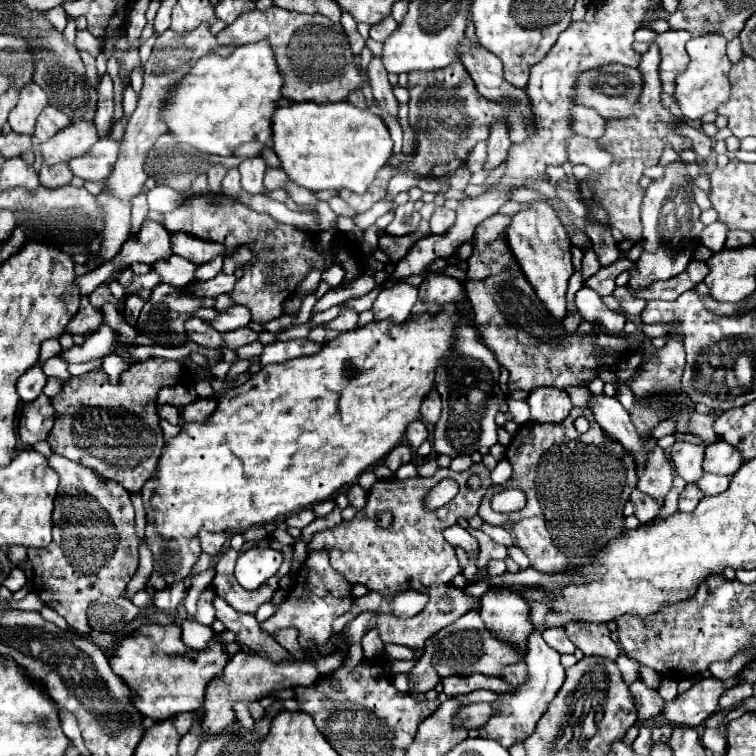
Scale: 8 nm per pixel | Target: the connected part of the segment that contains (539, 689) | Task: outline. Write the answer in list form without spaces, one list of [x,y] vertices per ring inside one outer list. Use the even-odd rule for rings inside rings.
[[[530,602],[530,620],[534,624],[534,632],[530,634],[528,652],[524,656],[524,662],[528,668],[528,678],[524,684],[516,686],[514,690],[498,694],[498,700],[492,702],[494,714],[490,716],[486,726],[482,726],[478,730],[480,738],[498,740],[504,748],[510,748],[512,744],[522,742],[524,738],[528,738],[534,732],[538,720],[542,718],[550,700],[556,696],[556,692],[560,690],[560,686],[564,682],[564,668],[560,666],[560,654],[556,650],[550,650],[550,646],[542,640],[542,618],[546,618],[546,606],[542,606],[542,602]]]

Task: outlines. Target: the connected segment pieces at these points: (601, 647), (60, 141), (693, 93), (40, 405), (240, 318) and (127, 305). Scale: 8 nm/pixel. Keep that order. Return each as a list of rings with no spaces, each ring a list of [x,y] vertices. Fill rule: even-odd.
[[[570,622],[564,628],[566,636],[584,652],[584,656],[602,656],[616,660],[620,654],[618,644],[610,638],[610,630],[606,624],[582,624]]]
[[[84,120],[74,122],[40,146],[42,164],[54,166],[60,162],[68,162],[76,156],[82,156],[96,140],[98,140],[98,132],[92,122],[84,122]]]
[[[708,34],[702,38],[692,38],[686,50],[690,56],[690,64],[686,66],[684,72],[678,74],[676,90],[672,96],[678,108],[682,110],[684,120],[700,120],[706,112],[714,112],[730,96],[730,82],[728,82],[730,60],[726,56],[726,40],[722,36]]]
[[[40,394],[34,402],[22,406],[18,436],[24,444],[34,446],[36,442],[46,440],[52,426],[54,426],[54,408],[48,396]]]
[[[230,306],[222,312],[216,312],[216,318],[206,324],[218,332],[238,330],[238,328],[244,328],[250,324],[250,310],[246,306]]]
[[[134,294],[134,296],[128,296],[128,298],[124,300],[124,318],[126,318],[126,322],[128,322],[130,326],[136,324],[142,306],[144,306],[144,302],[142,302],[136,294]]]

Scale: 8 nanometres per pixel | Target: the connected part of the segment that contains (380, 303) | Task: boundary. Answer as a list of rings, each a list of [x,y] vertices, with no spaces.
[[[396,282],[392,288],[382,288],[372,306],[374,320],[392,320],[394,324],[404,324],[410,318],[410,310],[416,300],[418,288],[406,282]]]

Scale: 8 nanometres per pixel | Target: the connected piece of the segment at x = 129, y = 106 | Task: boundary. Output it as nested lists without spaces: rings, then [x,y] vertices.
[[[128,86],[126,92],[124,92],[124,116],[126,116],[126,118],[130,118],[132,112],[136,110],[136,102],[138,102],[136,92],[132,90],[132,86]]]

